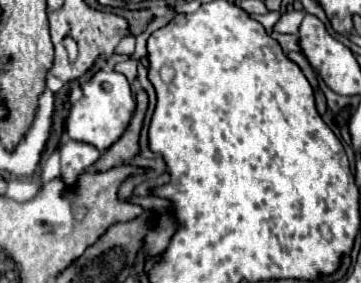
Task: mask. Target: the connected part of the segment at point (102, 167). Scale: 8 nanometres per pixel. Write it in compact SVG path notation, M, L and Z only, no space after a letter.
M141 91L141 93L137 93L137 109L133 113L133 119L131 119L127 131L123 133L123 137L119 137L119 141L115 145L111 145L111 149L107 149L107 153L103 153L99 157L99 161L95 163L97 171L107 171L115 165L129 163L133 157L139 155L139 131L143 127L145 111L147 111L147 95L145 95L145 91Z

